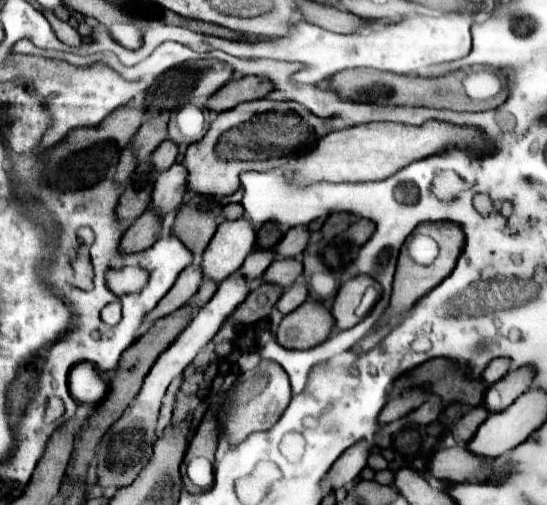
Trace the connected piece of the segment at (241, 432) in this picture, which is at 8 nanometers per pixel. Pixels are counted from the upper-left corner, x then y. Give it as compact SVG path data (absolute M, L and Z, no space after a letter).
M261 360L261 364L253 372L253 378L249 380L249 386L237 388L233 402L229 402L229 410L233 410L233 422L237 422L237 426L229 426L229 438L233 438L233 442L241 442L251 432L267 430L283 414L289 402L291 386L287 372L275 360Z

